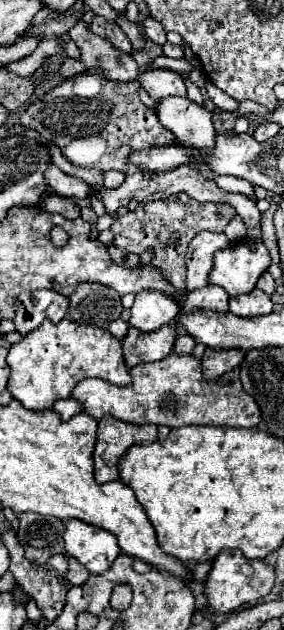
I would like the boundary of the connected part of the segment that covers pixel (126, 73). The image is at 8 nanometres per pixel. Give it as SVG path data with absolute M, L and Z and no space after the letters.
M81 18L69 30L69 38L81 48L81 60L87 68L101 68L105 78L115 82L131 82L139 74L139 66L131 54L121 52L109 40L91 32Z

